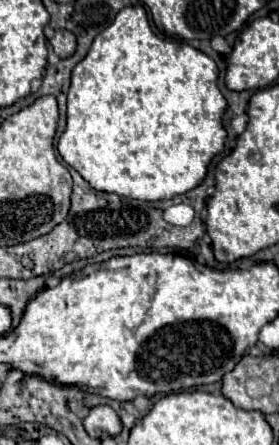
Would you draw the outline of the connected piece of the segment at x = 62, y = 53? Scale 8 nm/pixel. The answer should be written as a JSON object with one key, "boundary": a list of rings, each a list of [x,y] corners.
{"boundary":[[[55,30],[55,36],[49,40],[53,52],[59,58],[69,58],[75,52],[75,34],[69,30]]]}

